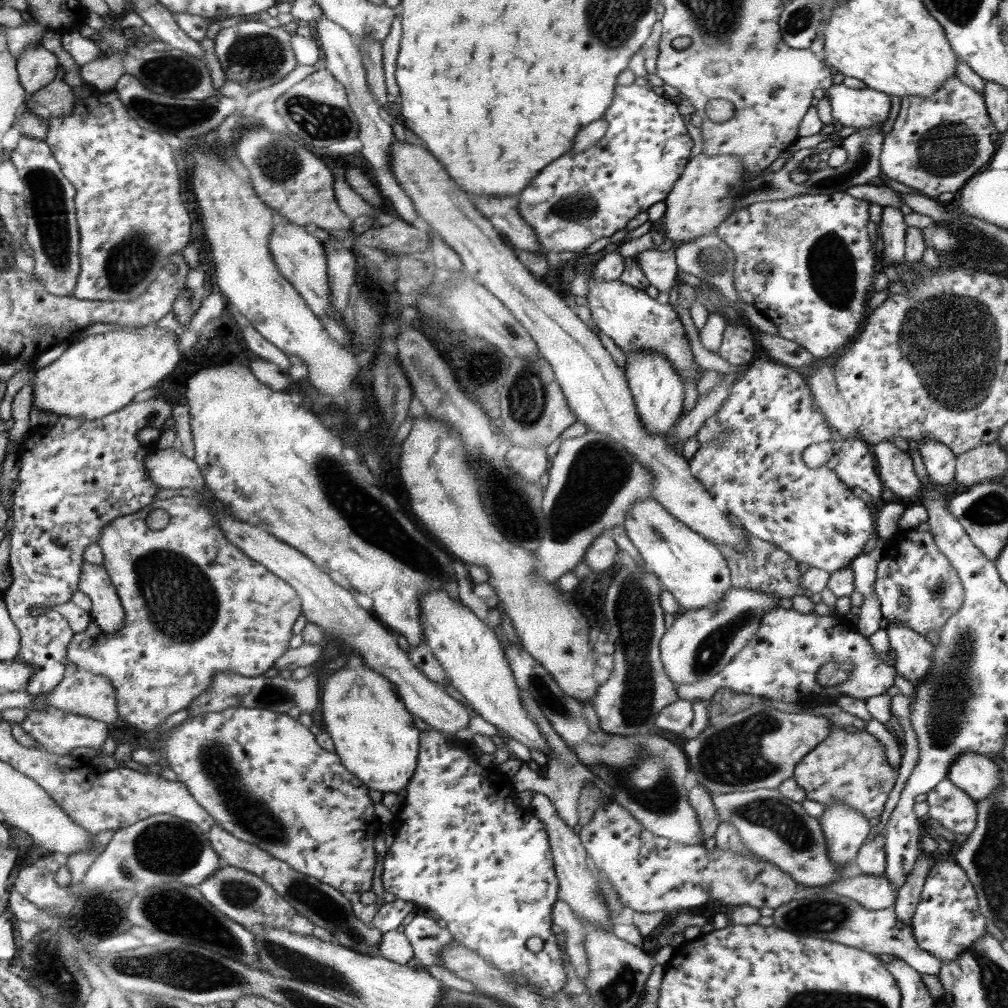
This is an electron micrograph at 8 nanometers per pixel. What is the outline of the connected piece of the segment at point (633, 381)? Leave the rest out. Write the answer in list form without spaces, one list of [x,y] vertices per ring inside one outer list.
[[[632,351],[626,355],[624,372],[641,423],[649,432],[667,434],[683,414],[682,402],[685,399],[682,377],[674,370],[674,365],[664,355]]]

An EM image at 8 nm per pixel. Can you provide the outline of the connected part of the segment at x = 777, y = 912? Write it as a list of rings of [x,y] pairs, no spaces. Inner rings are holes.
[[[826,890],[781,904],[774,909],[771,917],[774,920],[774,926],[793,932],[795,936],[810,936],[838,942],[848,947],[858,948],[874,956],[889,954],[900,957],[916,972],[922,974],[938,976],[941,969],[941,960],[920,949],[918,943],[915,942],[910,924],[904,924],[896,918],[894,905],[872,910],[858,904],[853,898]]]

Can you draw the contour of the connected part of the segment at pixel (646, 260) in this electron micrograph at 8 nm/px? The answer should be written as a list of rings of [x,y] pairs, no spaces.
[[[647,249],[635,254],[642,272],[659,292],[669,292],[674,295],[674,284],[678,274],[674,250],[658,251]]]

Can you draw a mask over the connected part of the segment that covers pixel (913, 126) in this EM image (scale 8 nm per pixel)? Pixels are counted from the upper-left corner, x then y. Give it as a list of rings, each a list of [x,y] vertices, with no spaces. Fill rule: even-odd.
[[[956,75],[951,76],[932,96],[906,96],[902,98],[898,118],[893,129],[883,140],[879,165],[881,172],[921,195],[937,200],[942,192],[956,194],[961,191],[966,181],[986,168],[994,156],[996,146],[992,142],[994,122],[988,116],[985,98],[973,88],[966,86]]]

